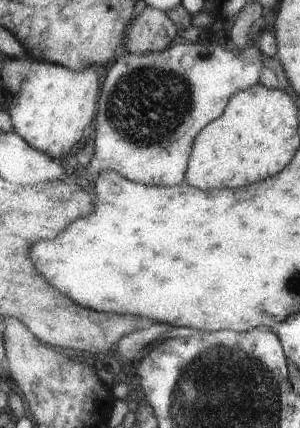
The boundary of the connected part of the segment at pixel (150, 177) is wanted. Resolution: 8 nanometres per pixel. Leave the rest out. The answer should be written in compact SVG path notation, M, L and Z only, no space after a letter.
M256 21L248 44L242 49L230 51L214 42L205 45L186 42L169 45L160 51L118 55L102 75L98 114L95 115L94 153L87 164L87 174L94 176L109 170L142 185L179 185L185 176L185 166L189 163L191 148L198 132L222 114L229 96L259 83L263 55L255 46L254 31L260 21Z

